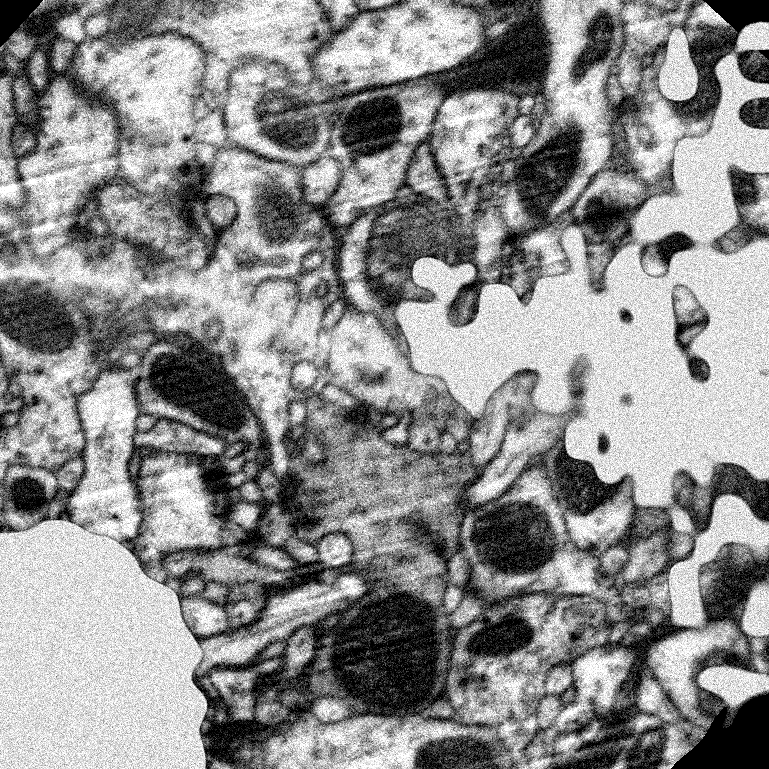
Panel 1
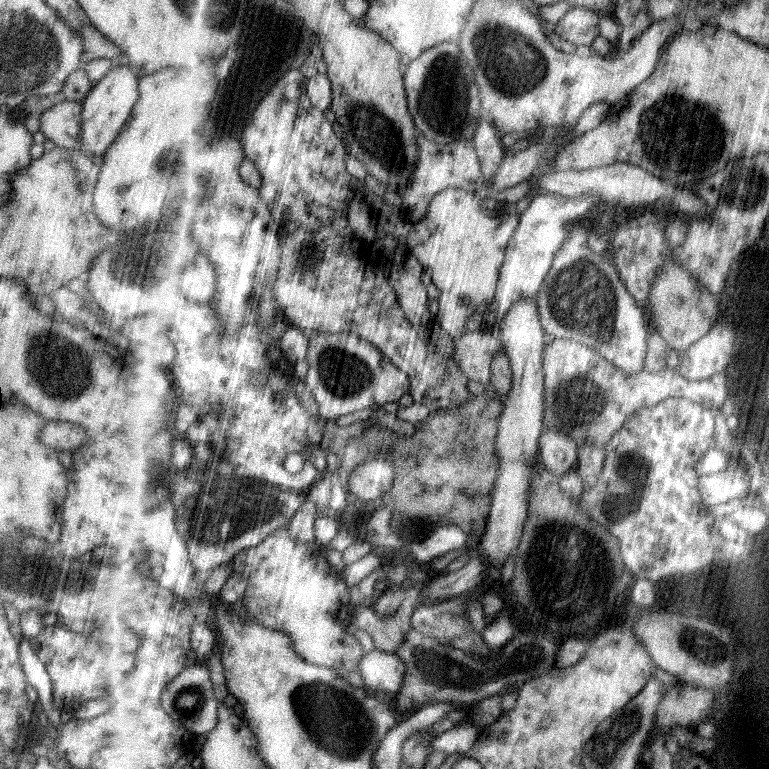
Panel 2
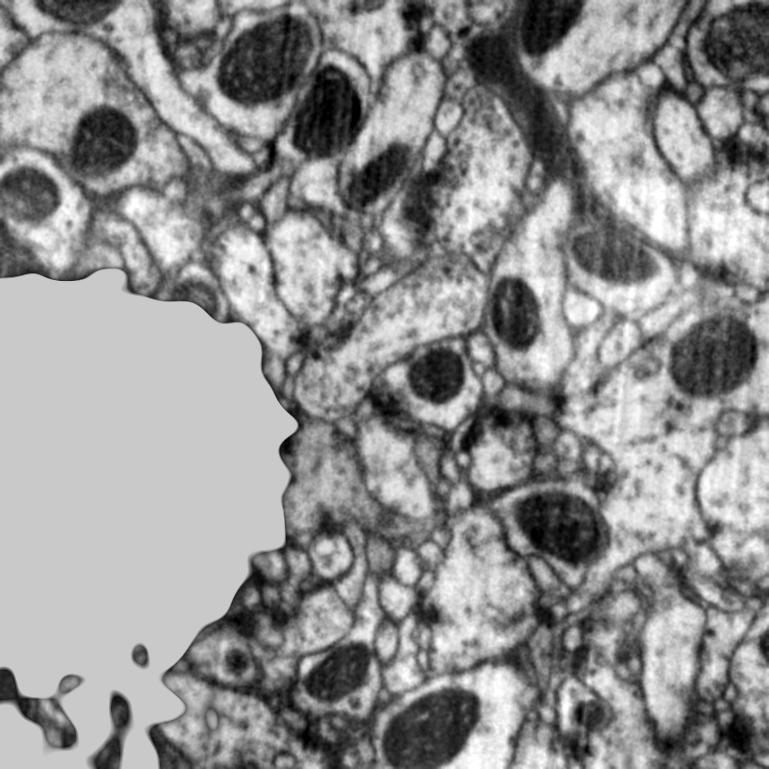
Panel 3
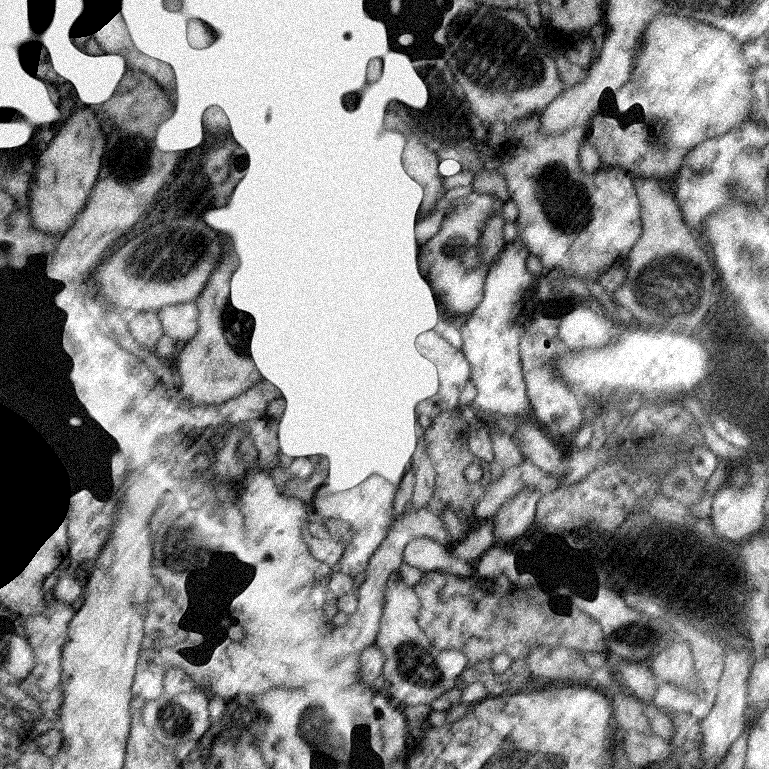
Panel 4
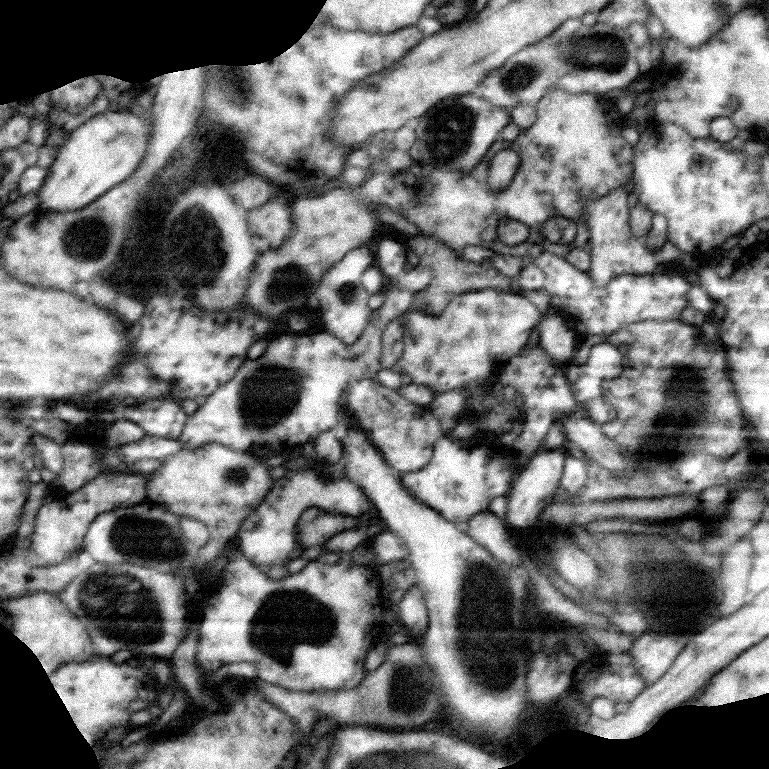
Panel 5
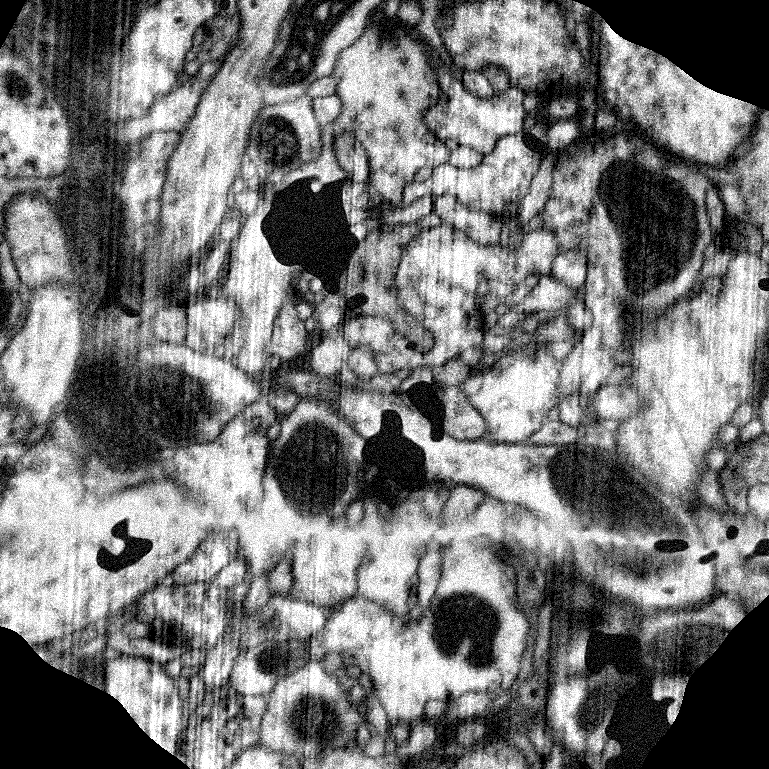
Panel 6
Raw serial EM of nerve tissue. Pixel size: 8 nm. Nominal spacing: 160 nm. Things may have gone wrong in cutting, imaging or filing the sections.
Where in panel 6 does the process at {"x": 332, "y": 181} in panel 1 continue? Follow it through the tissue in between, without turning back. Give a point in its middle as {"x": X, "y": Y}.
{"x": 218, "y": 330}

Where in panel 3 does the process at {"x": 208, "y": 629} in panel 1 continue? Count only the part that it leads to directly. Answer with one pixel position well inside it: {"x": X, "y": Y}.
{"x": 400, "y": 674}

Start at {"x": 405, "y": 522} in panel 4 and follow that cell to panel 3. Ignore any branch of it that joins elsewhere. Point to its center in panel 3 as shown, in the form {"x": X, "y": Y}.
{"x": 395, "y": 599}

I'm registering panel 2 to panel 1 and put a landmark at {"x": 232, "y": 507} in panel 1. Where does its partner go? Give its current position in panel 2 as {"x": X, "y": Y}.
{"x": 347, "y": 574}

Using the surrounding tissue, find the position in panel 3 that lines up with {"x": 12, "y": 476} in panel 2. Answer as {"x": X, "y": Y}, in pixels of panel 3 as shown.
{"x": 755, "y": 467}

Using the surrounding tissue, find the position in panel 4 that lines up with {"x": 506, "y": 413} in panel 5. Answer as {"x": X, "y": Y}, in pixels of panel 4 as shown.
{"x": 453, "y": 482}

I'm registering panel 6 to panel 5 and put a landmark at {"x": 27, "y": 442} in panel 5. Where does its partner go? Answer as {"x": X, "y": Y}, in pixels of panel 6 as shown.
{"x": 137, "y": 655}

